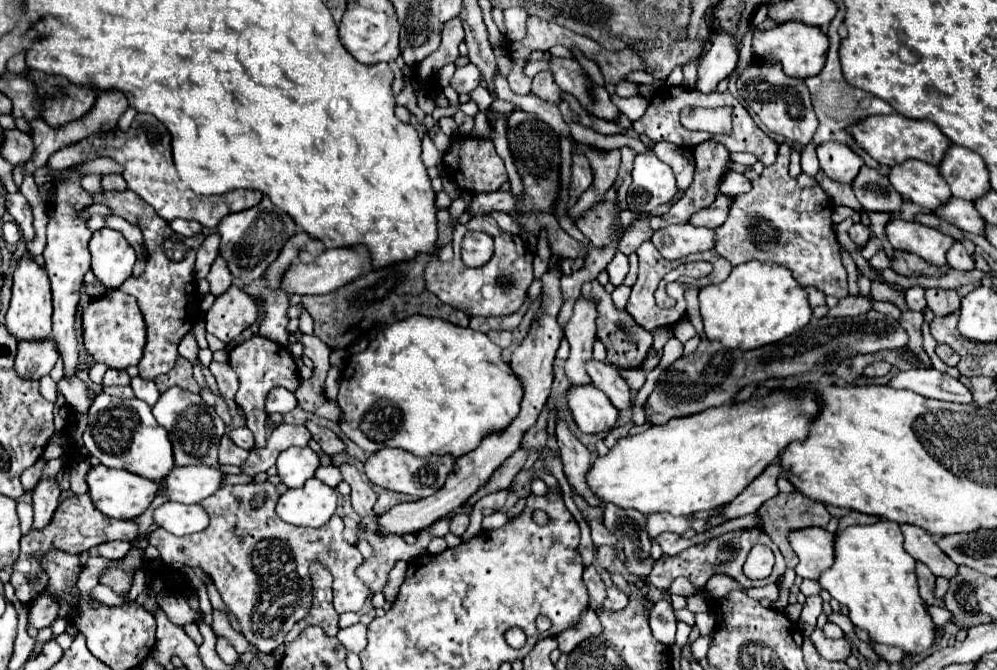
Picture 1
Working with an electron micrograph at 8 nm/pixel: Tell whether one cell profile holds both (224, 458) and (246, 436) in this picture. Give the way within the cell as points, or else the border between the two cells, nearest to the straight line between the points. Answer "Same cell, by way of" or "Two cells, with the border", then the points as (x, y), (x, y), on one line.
Two cells, with the border (229, 434), (230, 440), (233, 440), (233, 443), (237, 444), (238, 448), (243, 448), (246, 450)

